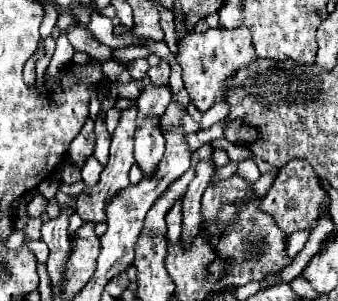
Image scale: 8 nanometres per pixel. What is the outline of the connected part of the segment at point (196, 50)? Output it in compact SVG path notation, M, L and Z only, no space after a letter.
M236 27L236 29L208 29L204 33L190 31L186 37L178 41L178 57L176 61L184 69L184 87L194 101L194 105L200 111L206 111L212 103L222 101L224 97L224 85L220 85L226 77L234 75L236 69L242 65L248 65L250 61L256 59L256 53L252 51L252 39L248 29Z

